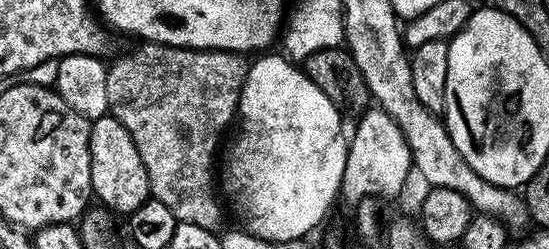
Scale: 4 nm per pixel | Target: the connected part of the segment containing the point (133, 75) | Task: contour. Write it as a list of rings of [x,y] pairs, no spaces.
[[[141,43],[140,47],[129,52],[129,58],[120,58],[116,63],[111,63],[108,72],[108,101],[110,103],[110,114],[120,121],[121,124],[130,132],[130,136],[134,142],[140,142],[140,149],[138,156],[144,154],[142,157],[142,164],[148,162],[146,170],[152,170],[152,179],[148,181],[149,190],[156,186],[155,192],[151,197],[160,194],[158,201],[161,198],[164,200],[162,204],[168,202],[166,208],[170,208],[170,212],[174,212],[177,222],[185,222],[186,224],[198,224],[198,228],[206,228],[213,232],[219,231],[220,226],[220,202],[218,197],[218,186],[212,183],[212,157],[216,154],[216,145],[220,142],[220,130],[224,130],[228,125],[233,125],[234,119],[238,114],[238,107],[240,104],[240,88],[244,85],[244,75],[246,73],[246,66],[241,55],[235,52],[226,50],[195,50],[196,58],[188,58],[188,50],[183,54],[176,54],[176,58],[172,58],[172,62],[164,62],[164,56],[168,52],[179,52],[181,46],[163,46],[160,43]]]

